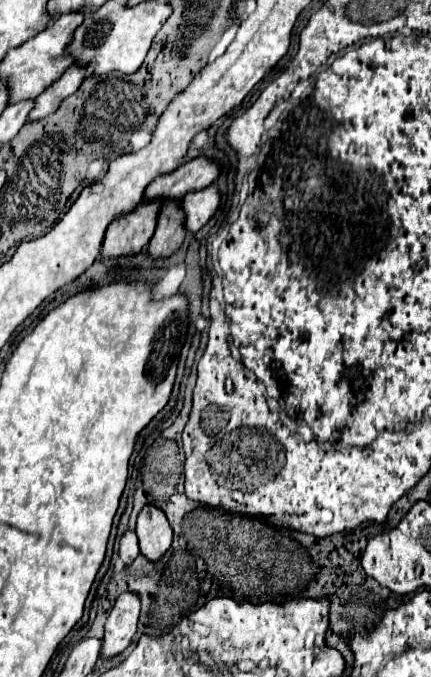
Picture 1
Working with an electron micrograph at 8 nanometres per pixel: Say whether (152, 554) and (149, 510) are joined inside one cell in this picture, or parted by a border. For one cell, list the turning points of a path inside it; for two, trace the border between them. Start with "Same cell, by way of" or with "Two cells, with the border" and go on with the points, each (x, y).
Same cell, by way of (154, 515)

